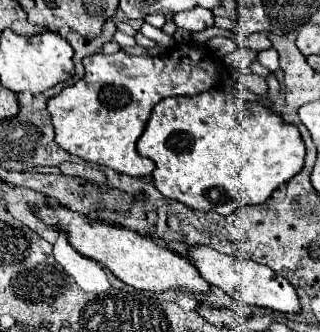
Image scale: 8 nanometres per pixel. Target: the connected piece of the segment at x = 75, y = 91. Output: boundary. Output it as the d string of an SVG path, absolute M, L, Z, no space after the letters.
M183 44L173 48L171 54L157 58L131 56L123 50L117 54L99 52L85 58L83 66L85 76L47 102L55 126L55 142L69 154L127 176L149 176L155 168L153 160L139 156L135 150L135 142L155 104L167 96L195 96L221 86L221 62L207 46Z

